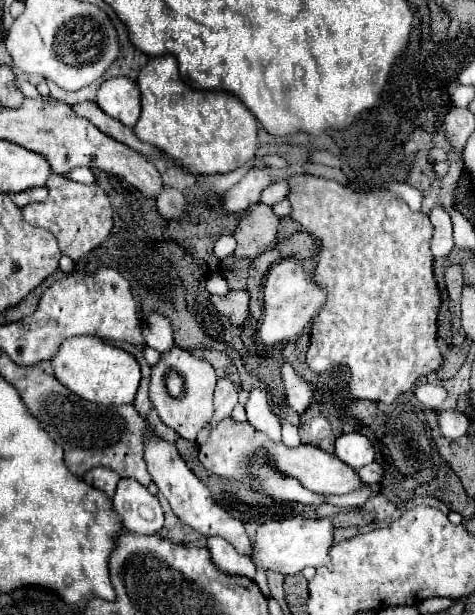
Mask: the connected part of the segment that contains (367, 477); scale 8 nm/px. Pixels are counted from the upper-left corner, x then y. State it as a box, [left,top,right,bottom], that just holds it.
[359,463,383,485]

